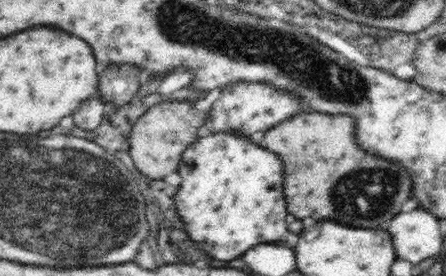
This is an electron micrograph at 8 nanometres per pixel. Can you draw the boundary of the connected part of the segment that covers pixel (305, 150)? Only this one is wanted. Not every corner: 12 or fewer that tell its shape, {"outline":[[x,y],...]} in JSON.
{"outline":[[303,113],[258,144],[283,161],[297,219],[369,229],[401,211],[401,165],[347,115]]}

